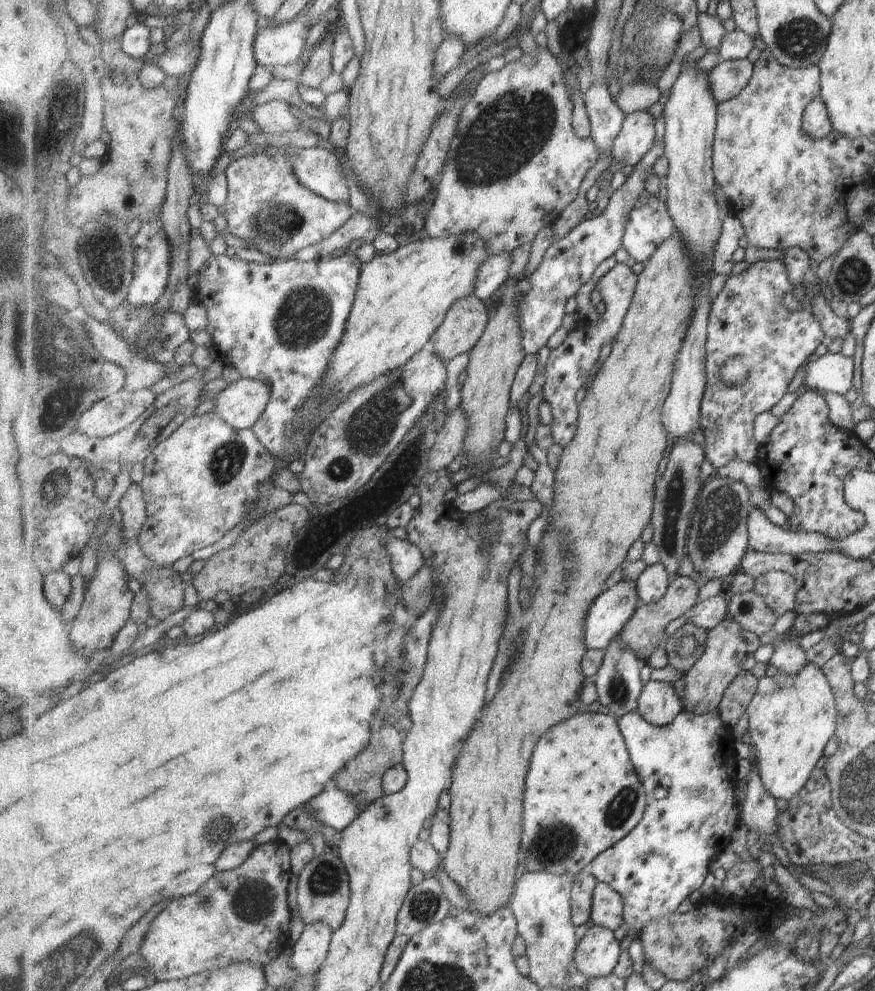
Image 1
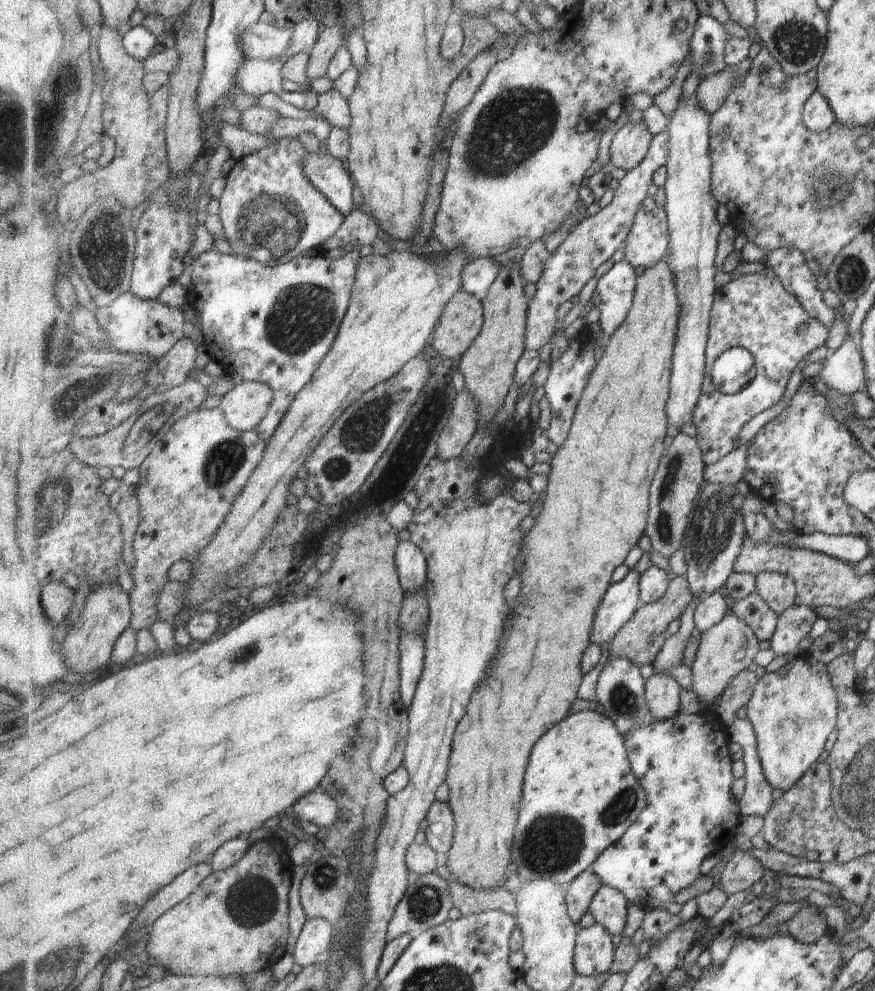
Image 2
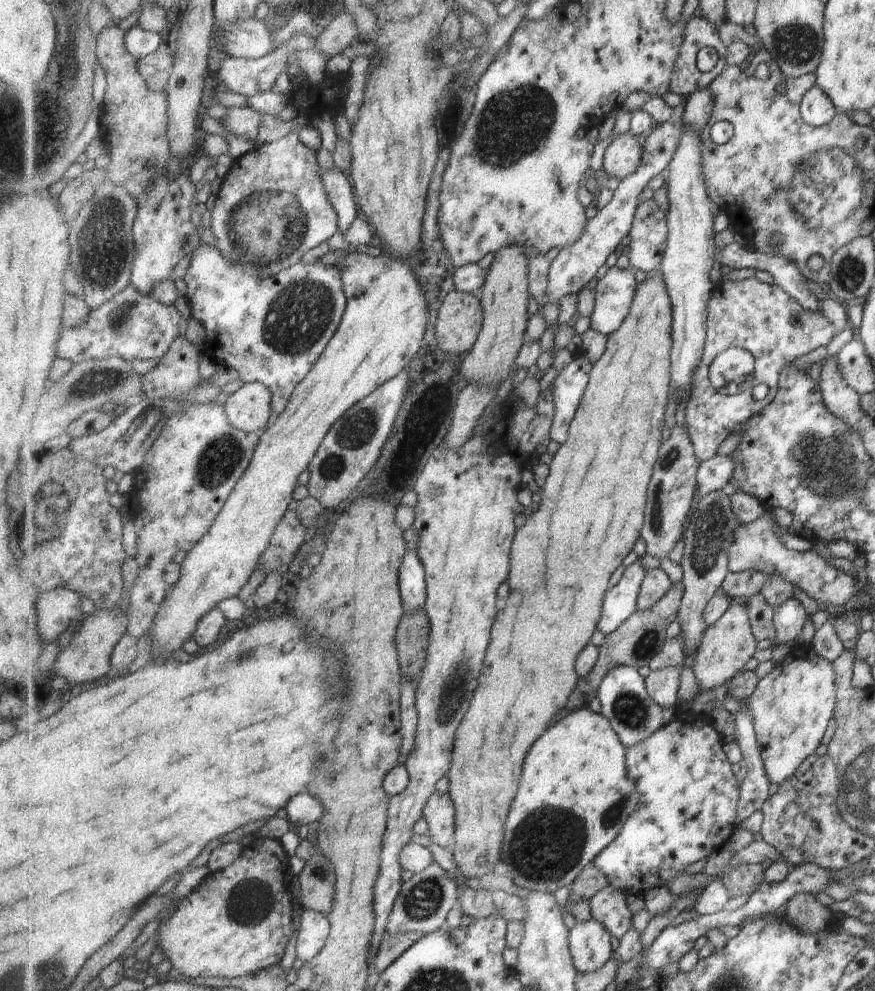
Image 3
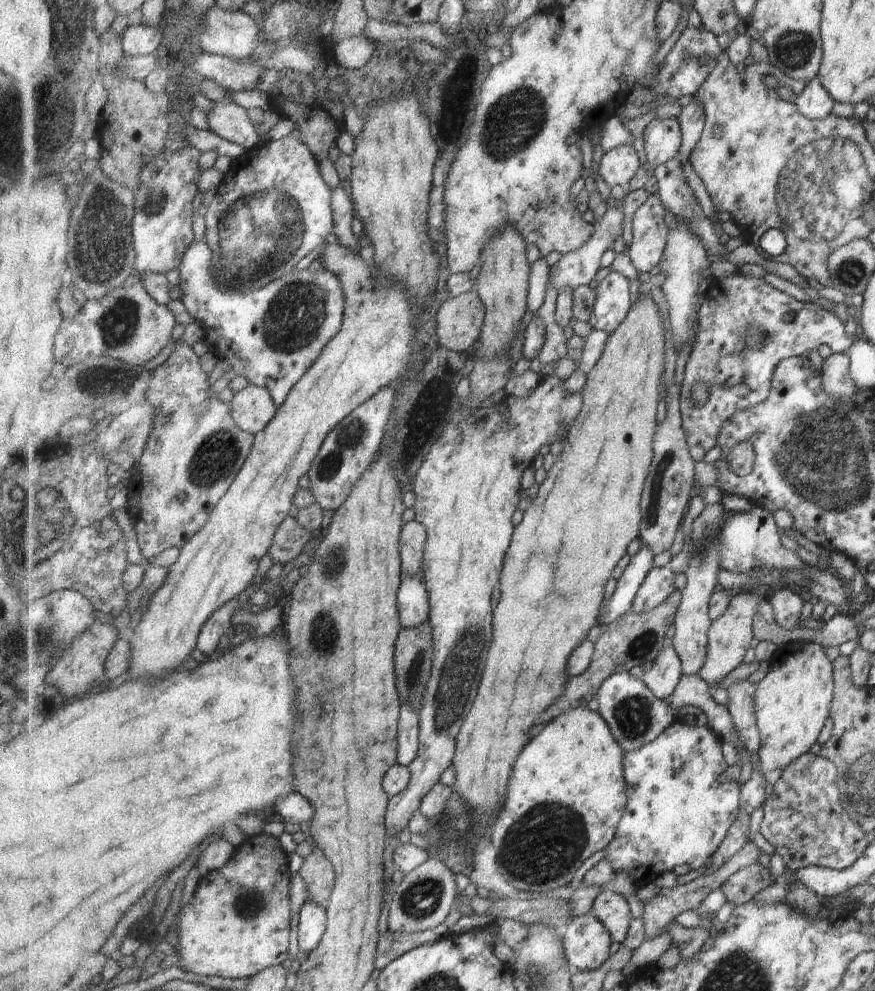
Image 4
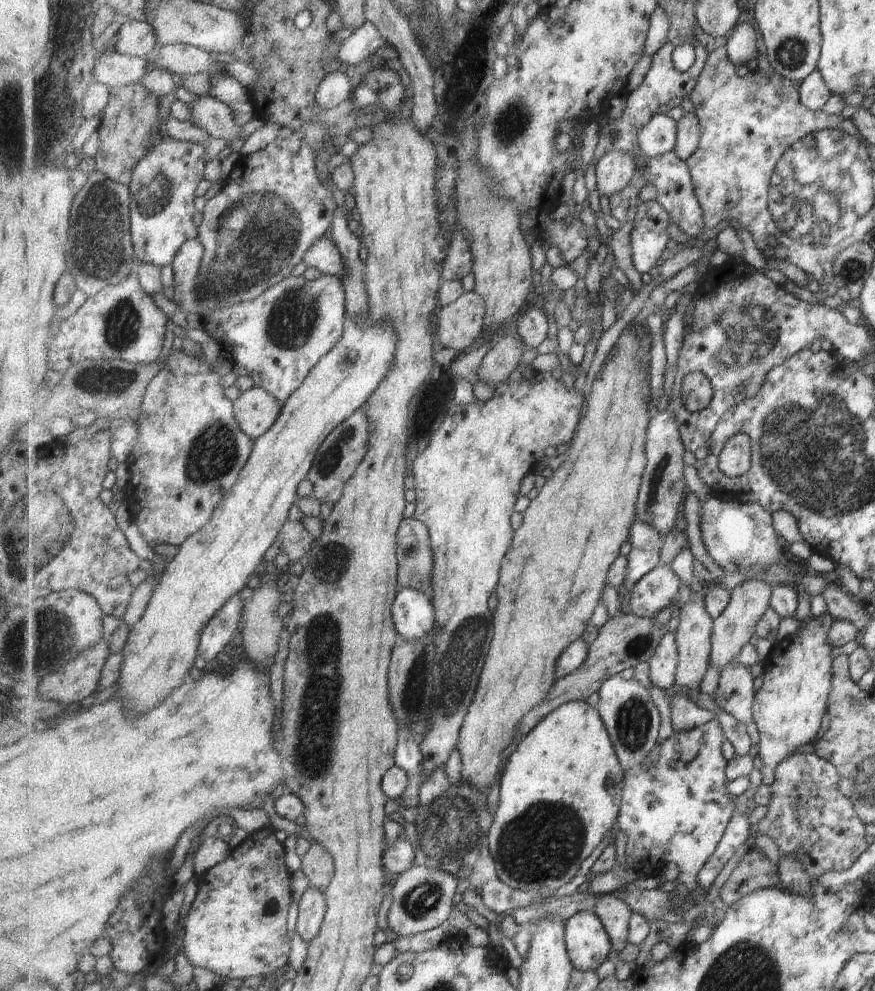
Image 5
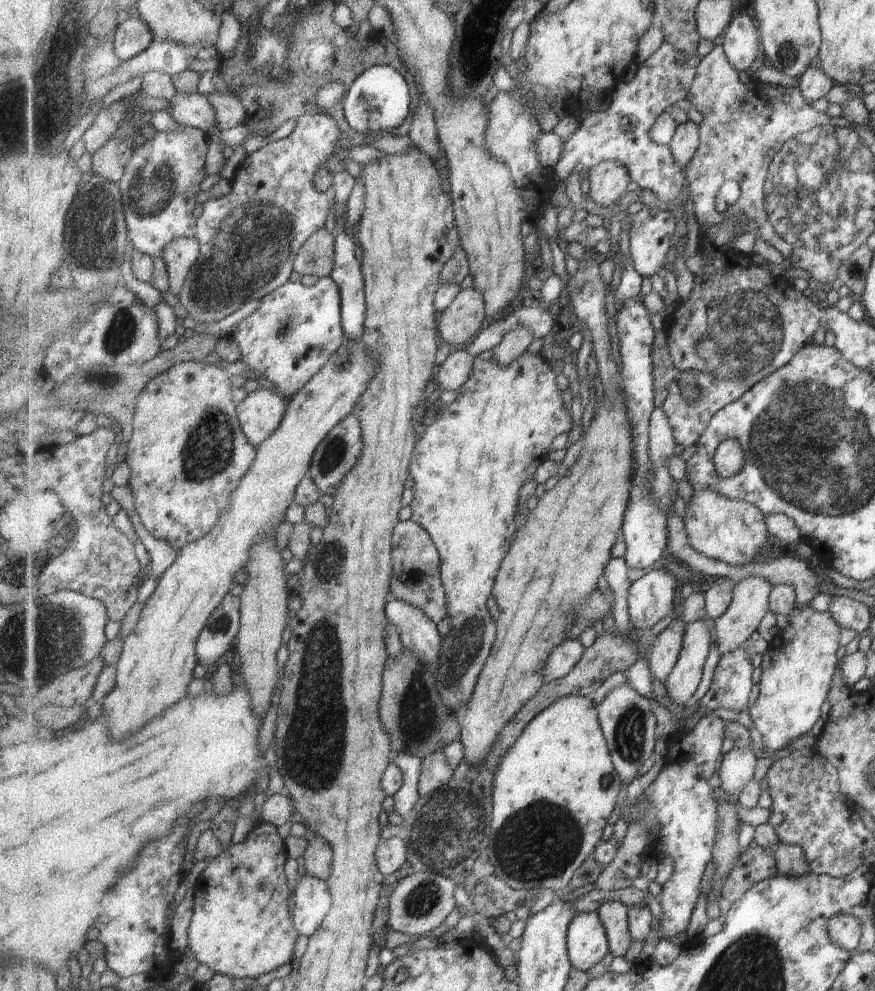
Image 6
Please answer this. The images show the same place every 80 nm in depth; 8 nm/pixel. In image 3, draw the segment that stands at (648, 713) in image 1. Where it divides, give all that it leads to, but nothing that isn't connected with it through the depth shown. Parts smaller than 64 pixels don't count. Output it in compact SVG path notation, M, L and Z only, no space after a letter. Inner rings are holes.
M681 665L668 666L650 671L644 678L649 694L655 699L655 702L670 709L679 704L678 694L683 669Z

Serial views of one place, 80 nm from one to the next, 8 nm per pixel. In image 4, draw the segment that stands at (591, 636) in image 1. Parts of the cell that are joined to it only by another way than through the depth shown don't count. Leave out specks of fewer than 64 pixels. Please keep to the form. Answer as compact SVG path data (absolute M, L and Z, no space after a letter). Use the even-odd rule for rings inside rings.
M642 542L641 548L632 556L630 563L618 580L609 602L605 604L601 626L609 626L617 618L627 616L632 612L635 598L637 598L643 582L646 582L647 576L655 566L653 557L651 548Z

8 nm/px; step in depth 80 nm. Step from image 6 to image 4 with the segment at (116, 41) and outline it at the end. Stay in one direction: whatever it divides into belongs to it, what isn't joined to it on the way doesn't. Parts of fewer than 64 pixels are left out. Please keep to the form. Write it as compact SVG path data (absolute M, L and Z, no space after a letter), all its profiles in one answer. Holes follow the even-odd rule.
M144 22L126 27L122 33L122 47L129 56L153 55L163 41L163 30Z

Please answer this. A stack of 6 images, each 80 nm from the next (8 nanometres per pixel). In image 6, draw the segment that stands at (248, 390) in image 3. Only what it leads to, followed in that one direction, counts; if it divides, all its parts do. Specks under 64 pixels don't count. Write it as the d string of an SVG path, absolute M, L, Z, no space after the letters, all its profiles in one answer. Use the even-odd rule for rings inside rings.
M261 389L250 393L237 406L243 432L258 448L282 425L287 401L279 393Z

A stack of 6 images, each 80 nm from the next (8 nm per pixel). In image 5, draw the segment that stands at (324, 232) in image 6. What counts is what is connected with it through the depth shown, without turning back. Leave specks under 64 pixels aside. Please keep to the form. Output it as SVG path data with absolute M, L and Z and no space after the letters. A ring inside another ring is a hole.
M329 238L315 242L315 246L303 258L303 264L309 268L315 268L321 274L331 274L339 277L347 274L346 259L341 254L339 246Z

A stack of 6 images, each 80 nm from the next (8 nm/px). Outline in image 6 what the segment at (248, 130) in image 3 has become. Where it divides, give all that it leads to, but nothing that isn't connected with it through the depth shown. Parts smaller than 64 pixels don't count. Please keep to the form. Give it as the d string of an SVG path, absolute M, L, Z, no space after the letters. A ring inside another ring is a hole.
M177 93L169 101L167 113L179 125L192 126L212 135L220 132L215 127L215 110L204 94Z

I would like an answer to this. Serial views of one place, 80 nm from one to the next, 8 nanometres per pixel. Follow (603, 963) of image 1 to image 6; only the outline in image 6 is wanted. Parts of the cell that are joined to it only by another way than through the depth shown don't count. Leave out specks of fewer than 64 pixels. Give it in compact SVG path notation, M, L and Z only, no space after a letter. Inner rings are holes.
M598 911L574 916L568 930L568 947L574 966L583 972L602 962L610 951L610 942Z

